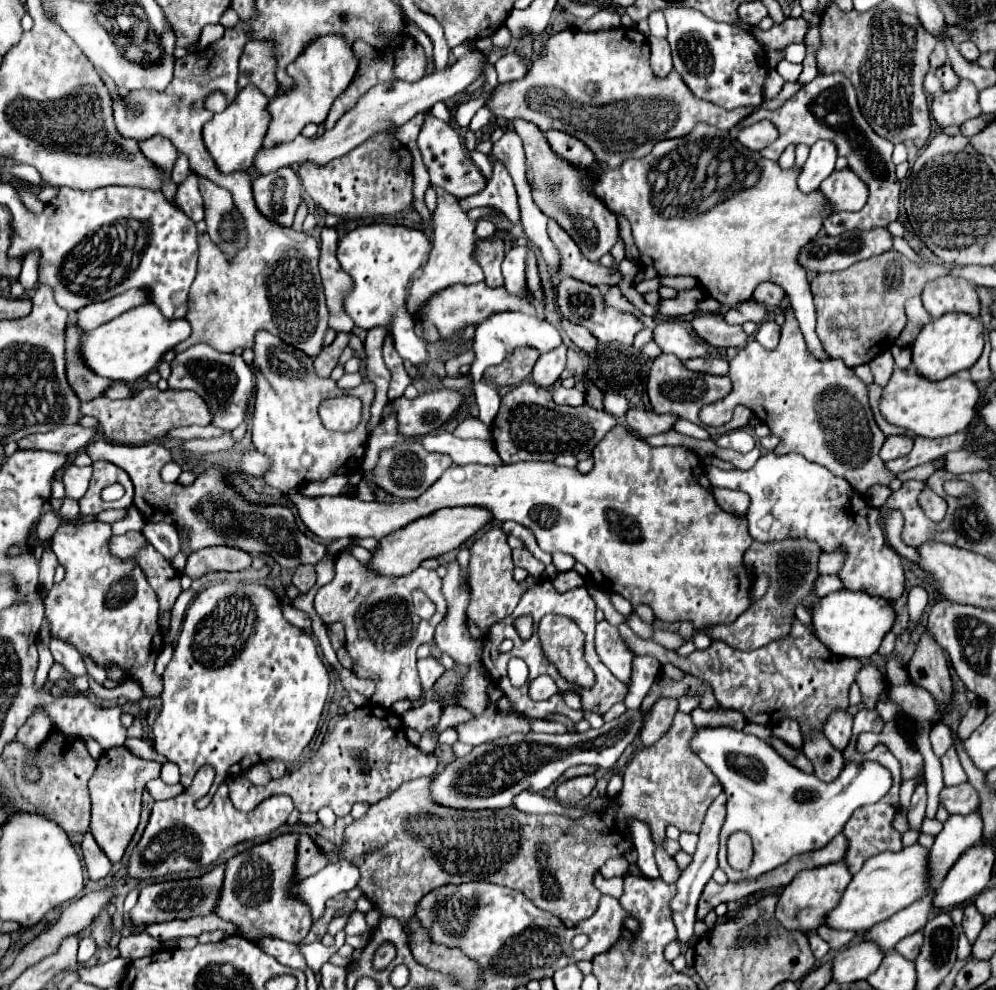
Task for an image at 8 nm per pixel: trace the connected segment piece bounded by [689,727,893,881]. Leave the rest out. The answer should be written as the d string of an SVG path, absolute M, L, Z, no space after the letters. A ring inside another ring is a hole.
M697 727L689 747L725 787L726 817L719 836L719 868L727 873L729 881L759 877L795 855L825 847L843 831L855 809L877 803L893 783L891 773L875 761L845 763L835 781L823 783L815 775L791 767L767 741L731 727ZM735 831L745 831L753 839L755 857L749 871L733 871L727 863L727 839Z

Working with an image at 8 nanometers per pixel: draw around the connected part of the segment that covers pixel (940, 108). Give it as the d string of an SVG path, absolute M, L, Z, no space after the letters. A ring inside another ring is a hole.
M961 80L961 85L949 93L943 93L933 99L931 115L939 127L961 127L967 119L979 117L979 91L967 80Z

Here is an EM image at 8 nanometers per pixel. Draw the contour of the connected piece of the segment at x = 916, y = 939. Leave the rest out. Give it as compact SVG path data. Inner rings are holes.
M915 933L915 935L909 935L907 939L903 939L903 943L897 943L895 951L899 955L903 955L905 959L909 961L915 961L919 951L921 951L921 943L923 943L923 935L921 933Z

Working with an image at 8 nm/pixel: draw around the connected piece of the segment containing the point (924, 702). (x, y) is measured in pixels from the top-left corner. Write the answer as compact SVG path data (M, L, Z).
M901 683L899 687L891 687L891 691L885 689L877 701L893 701L917 721L933 723L935 719L939 719L939 703L929 691L913 683Z

